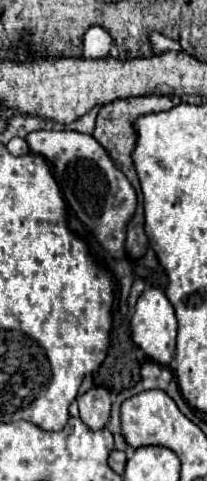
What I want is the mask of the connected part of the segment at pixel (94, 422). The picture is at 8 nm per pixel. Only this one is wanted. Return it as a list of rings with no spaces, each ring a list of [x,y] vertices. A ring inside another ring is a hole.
[[[95,386],[77,398],[81,420],[91,430],[101,430],[109,422],[111,412],[111,392],[103,386]]]

